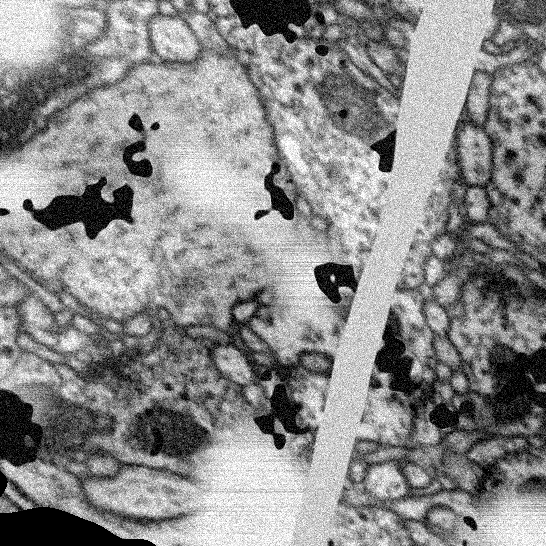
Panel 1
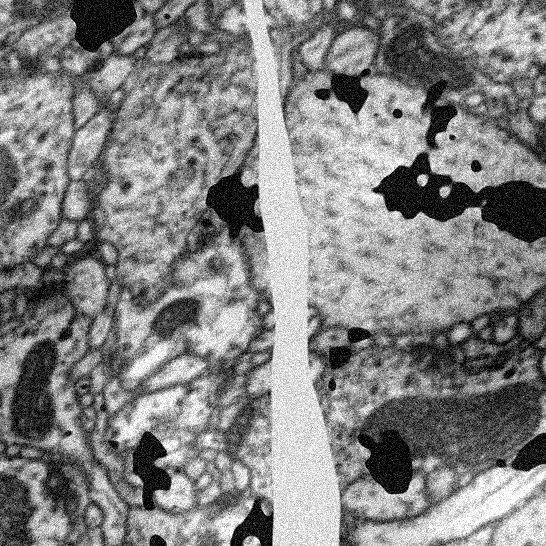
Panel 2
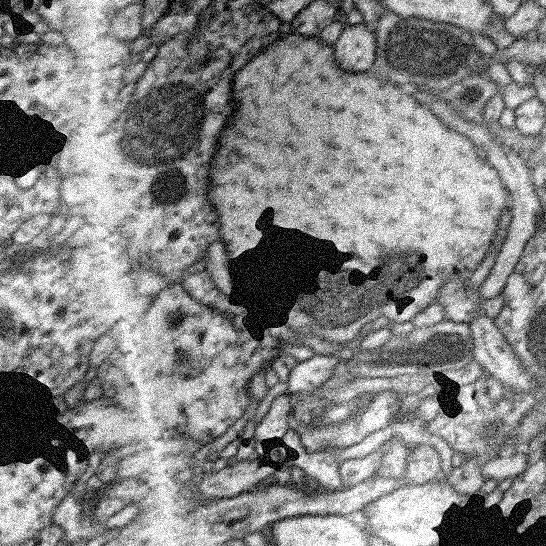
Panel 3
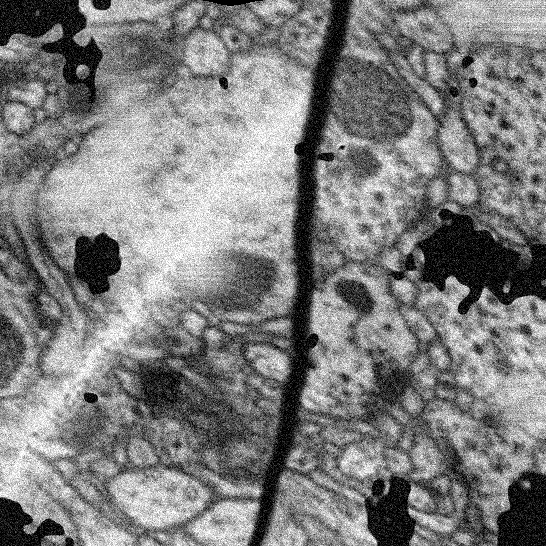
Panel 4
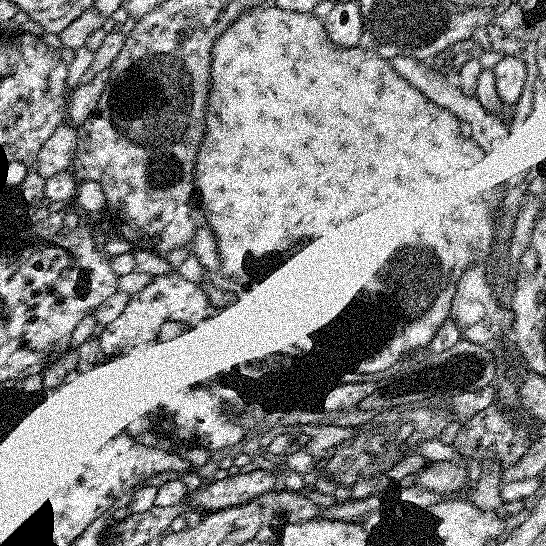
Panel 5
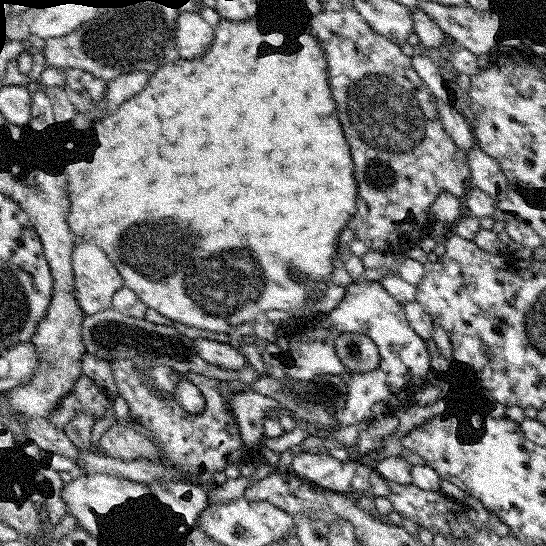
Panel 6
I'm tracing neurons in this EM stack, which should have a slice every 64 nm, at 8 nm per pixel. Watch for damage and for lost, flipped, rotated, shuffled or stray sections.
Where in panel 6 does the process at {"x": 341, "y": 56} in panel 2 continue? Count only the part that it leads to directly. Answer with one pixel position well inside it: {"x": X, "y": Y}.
{"x": 193, "y": 35}

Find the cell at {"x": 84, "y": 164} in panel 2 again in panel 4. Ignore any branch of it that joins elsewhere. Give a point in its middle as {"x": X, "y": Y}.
{"x": 463, "y": 153}

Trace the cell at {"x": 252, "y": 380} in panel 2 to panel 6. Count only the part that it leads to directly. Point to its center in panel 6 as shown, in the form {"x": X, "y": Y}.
{"x": 223, "y": 355}

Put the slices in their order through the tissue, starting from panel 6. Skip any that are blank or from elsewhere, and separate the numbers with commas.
6, 5, 3, 4, 1, 2

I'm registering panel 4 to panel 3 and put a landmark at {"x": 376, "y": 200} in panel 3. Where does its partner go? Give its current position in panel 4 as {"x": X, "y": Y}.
{"x": 181, "y": 203}

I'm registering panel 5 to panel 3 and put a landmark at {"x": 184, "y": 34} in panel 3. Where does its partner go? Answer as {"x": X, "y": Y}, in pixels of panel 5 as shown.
{"x": 169, "y": 3}

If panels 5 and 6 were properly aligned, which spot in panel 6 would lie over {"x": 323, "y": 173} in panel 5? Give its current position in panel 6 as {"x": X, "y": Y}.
{"x": 217, "y": 179}

